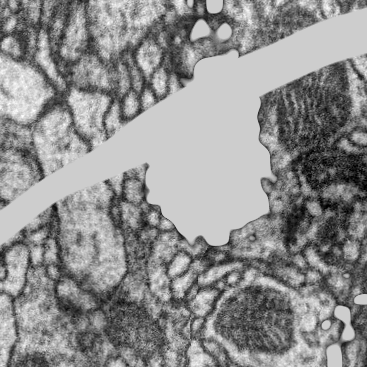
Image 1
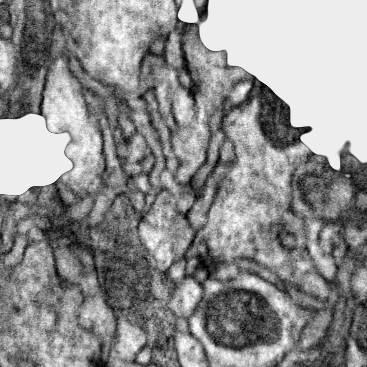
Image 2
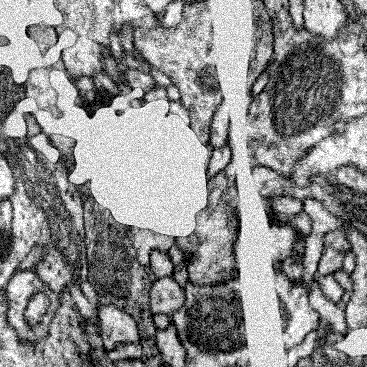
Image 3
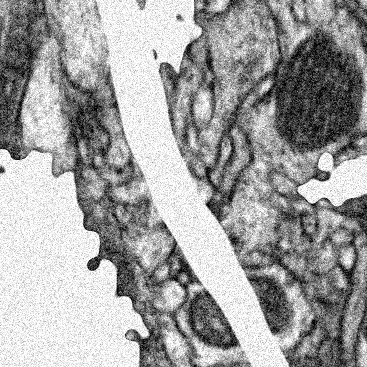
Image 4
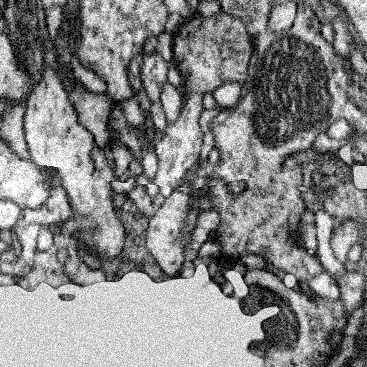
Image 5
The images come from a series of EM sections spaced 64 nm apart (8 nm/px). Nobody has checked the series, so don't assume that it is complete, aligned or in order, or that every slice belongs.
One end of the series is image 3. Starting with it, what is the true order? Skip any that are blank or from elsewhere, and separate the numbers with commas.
3, 4, 2, 5, 1

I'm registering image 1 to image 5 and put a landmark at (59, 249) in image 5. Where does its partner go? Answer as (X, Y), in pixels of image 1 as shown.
(53, 268)

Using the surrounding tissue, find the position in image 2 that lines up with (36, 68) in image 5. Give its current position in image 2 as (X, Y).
(47, 74)

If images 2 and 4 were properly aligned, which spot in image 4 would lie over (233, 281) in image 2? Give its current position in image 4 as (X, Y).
(255, 268)

